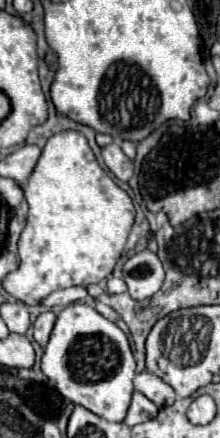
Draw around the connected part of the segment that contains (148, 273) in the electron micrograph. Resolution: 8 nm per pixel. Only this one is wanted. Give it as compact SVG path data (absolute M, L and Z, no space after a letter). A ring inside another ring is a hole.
M143 249L129 257L123 265L123 281L127 283L127 291L133 299L143 301L155 295L165 279L163 265L157 253Z

